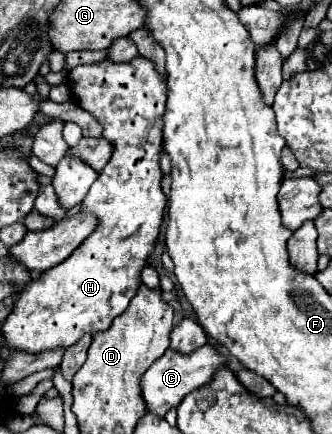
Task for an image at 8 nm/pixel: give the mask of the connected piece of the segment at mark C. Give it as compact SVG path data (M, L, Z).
M203 345L201 349L189 353L189 355L181 355L177 351L165 351L165 355L161 359L157 359L157 363L153 363L145 375L141 377L141 391L143 391L143 401L149 413L157 413L157 415L165 415L169 409L177 407L181 403L181 399L191 393L193 389L205 385L211 381L213 373L223 367L223 361L219 357L219 353L211 347L211 345Z

